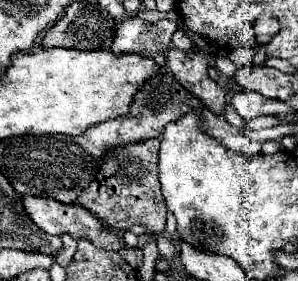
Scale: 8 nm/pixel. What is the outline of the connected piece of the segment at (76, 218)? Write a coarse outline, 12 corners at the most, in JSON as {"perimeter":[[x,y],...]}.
{"perimeter":[[24,196],[32,222],[118,252],[124,242],[80,204]]}

